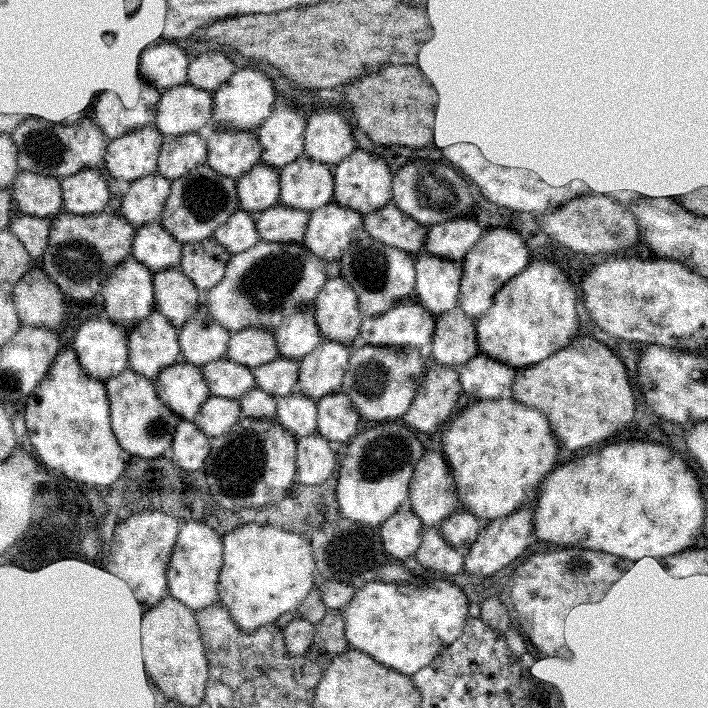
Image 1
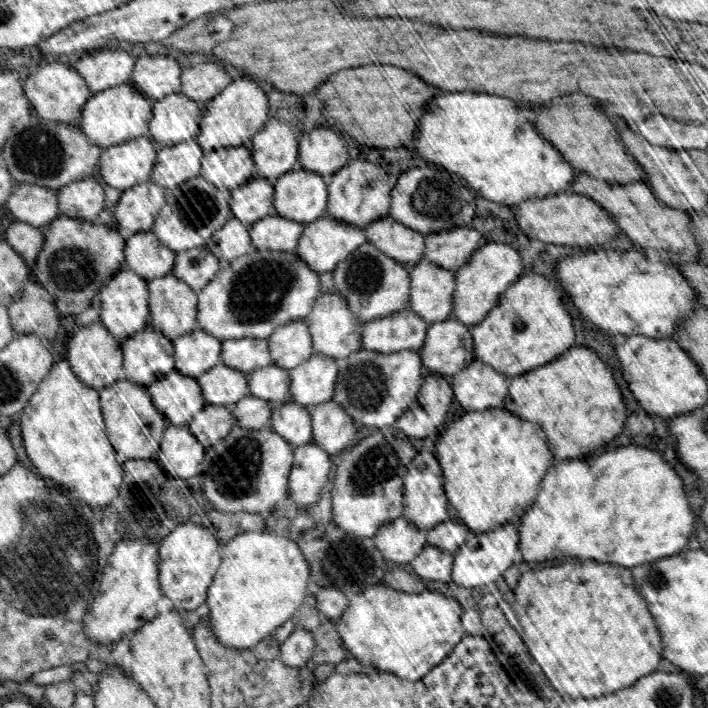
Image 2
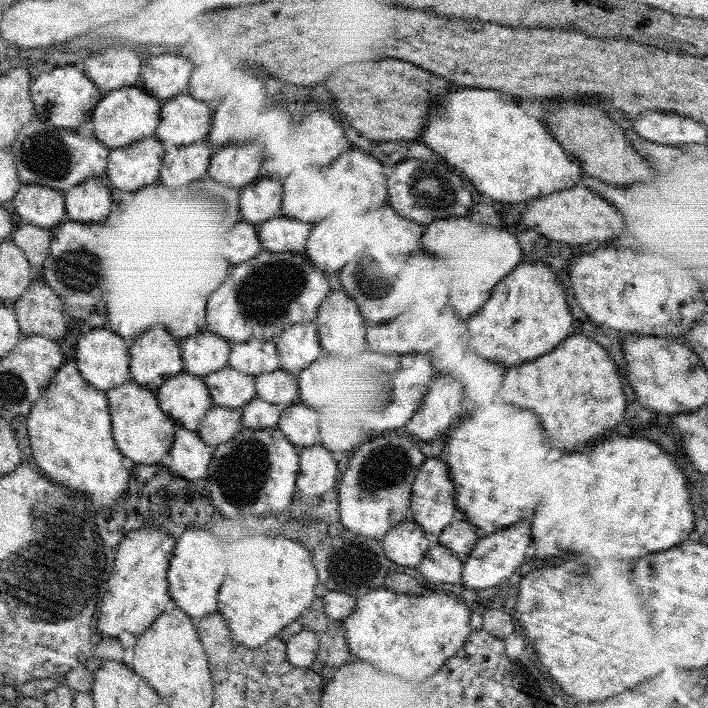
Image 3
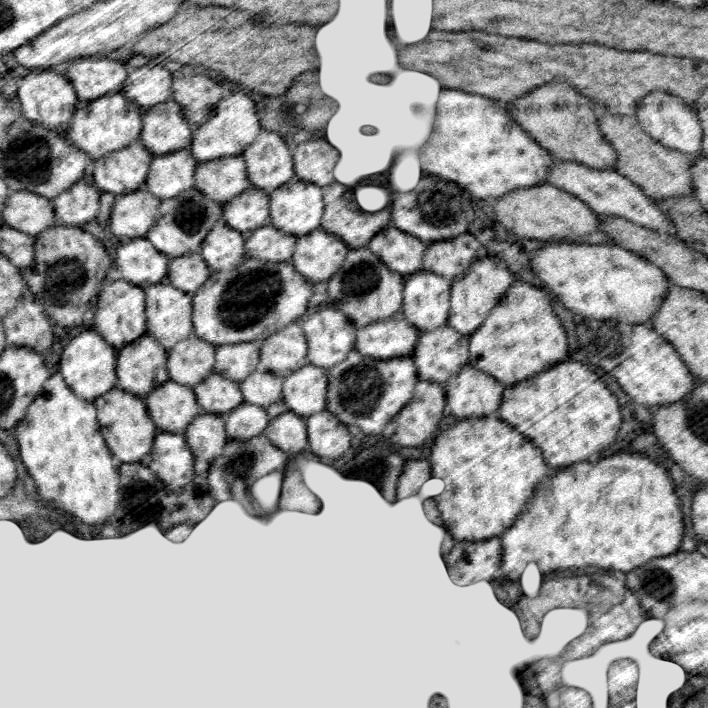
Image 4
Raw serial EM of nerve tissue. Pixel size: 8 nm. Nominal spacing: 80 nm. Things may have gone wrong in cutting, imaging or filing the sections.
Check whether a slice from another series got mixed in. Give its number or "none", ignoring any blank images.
none

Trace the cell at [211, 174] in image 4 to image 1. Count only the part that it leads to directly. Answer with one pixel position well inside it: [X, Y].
[233, 153]

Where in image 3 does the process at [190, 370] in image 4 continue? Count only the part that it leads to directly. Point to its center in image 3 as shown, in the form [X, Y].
[205, 353]

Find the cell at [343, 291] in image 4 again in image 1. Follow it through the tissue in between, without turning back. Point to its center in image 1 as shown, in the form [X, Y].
[384, 277]

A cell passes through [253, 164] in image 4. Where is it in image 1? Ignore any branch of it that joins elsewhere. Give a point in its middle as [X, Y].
[283, 136]

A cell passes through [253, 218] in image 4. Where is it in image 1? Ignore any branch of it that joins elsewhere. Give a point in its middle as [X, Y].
[258, 189]

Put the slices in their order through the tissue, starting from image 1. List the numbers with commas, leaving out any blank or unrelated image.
1, 3, 2, 4

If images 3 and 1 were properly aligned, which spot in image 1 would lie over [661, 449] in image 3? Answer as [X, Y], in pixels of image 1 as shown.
[666, 455]

